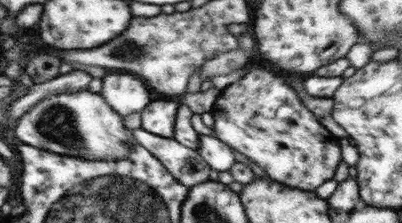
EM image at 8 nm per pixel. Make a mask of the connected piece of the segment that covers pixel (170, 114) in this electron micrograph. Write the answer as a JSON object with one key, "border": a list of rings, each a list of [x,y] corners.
{"border":[[[166,98],[154,100],[141,112],[141,127],[162,137],[174,138],[179,106],[176,101]]]}

